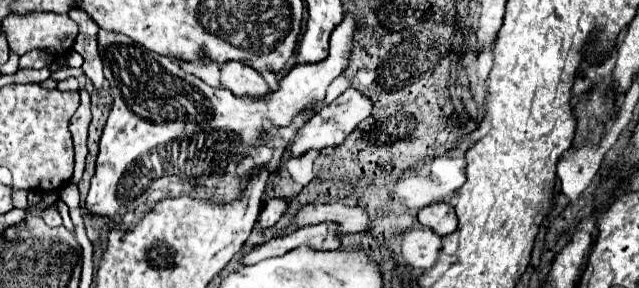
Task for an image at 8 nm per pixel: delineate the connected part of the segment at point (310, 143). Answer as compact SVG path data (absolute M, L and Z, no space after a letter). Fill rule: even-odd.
M349 88L345 90L341 96L337 96L329 106L323 106L297 134L297 138L291 144L291 156L299 158L303 154L307 154L309 150L323 150L329 146L337 146L341 144L367 116L371 116L373 112L373 104L367 96L363 96L359 90Z

